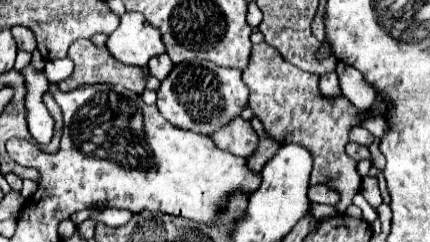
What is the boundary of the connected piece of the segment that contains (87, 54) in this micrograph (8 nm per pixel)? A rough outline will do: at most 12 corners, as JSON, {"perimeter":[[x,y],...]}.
{"perimeter":[[76,40],[82,84],[144,92],[144,70],[118,62],[106,46]]}

